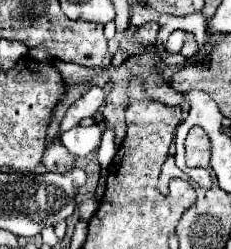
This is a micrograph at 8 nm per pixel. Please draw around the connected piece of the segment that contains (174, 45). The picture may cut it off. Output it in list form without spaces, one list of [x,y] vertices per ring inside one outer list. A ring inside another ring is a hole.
[[[173,31],[169,35],[169,41],[167,41],[167,51],[173,51],[173,53],[179,53],[181,47],[183,47],[183,41],[185,41],[185,31]]]

